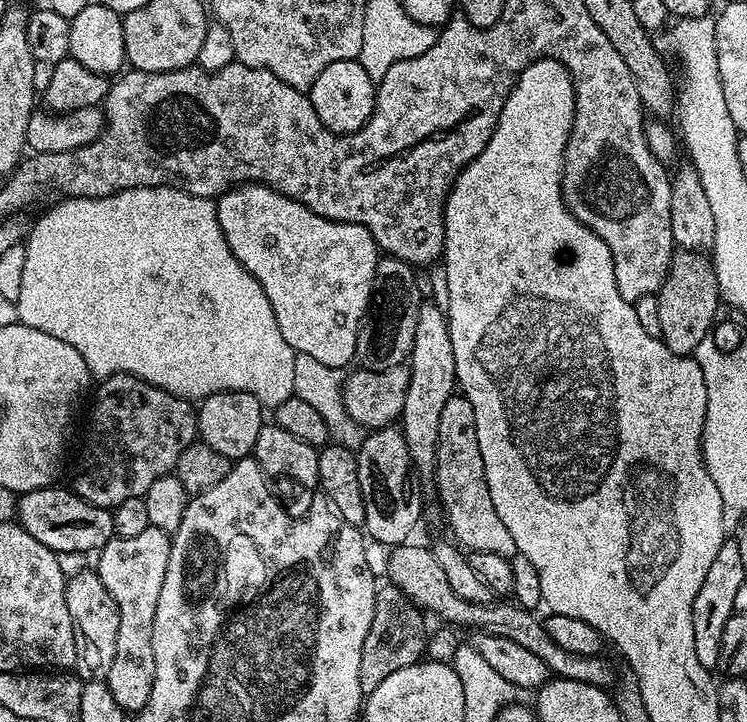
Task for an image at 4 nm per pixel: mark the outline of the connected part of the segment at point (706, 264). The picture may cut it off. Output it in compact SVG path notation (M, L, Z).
M673 251L672 265L666 282L659 290L658 299L658 319L662 322L659 339L674 354L682 358L691 357L696 347L709 339L712 326L718 319L716 311L720 308L722 293L711 259L703 252Z

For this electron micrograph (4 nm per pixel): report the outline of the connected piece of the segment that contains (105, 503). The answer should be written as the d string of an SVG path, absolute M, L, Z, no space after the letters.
M124 372L101 379L99 384L74 491L94 506L113 510L128 498L144 497L158 478L175 473L182 450L197 439L198 412L181 396Z

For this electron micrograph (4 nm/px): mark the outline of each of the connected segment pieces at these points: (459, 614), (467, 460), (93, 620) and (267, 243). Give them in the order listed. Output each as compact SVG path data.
M412 543L397 544L389 551L392 553L388 556L387 579L398 590L402 590L402 594L406 594L406 598L414 601L417 608L428 614L437 612L444 619L441 621L445 625L455 626L457 629L472 628L473 633L485 632L494 634L498 638L510 638L510 642L515 642L525 650L538 654L538 658L542 658L542 662L546 662L548 671L553 677L586 682L590 686L605 690L611 689L617 683L617 681L615 682L616 672L612 669L610 661L604 660L603 655L583 656L582 654L570 654L570 650L562 650L562 646L558 646L546 634L541 617L536 617L538 615L535 611L528 611L516 602L475 604L466 602L466 598L454 594L454 589L450 587L450 582L442 571L442 566L438 566L438 562L434 559L431 547L423 548L420 544Z
M463 394L452 395L450 402L446 402L442 409L442 418L438 422L435 488L444 507L444 516L448 519L448 528L461 549L502 554L502 558L507 560L517 554L514 538L510 538L510 530L506 530L502 518L498 518L498 510L494 510L494 501L490 499L490 486L486 486L486 474L482 466L482 450L478 450L474 410Z
M94 570L80 572L77 576L69 575L66 586L66 610L70 610L70 618L74 622L76 631L76 666L75 675L81 681L107 681L110 665L114 662L114 654L118 650L118 606L114 598L110 598L110 590L102 586L102 578Z
M242 184L228 189L216 200L216 213L218 226L222 226L222 234L234 258L238 258L238 262L254 274L262 290L266 290L282 338L286 338L297 353L310 354L310 358L331 368L347 369L347 364L356 360L358 330L372 300L376 264L382 258L370 230L366 230L366 226L322 218L302 206L302 202L286 198L265 184Z

